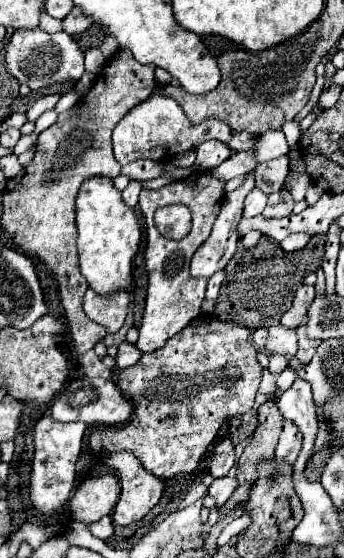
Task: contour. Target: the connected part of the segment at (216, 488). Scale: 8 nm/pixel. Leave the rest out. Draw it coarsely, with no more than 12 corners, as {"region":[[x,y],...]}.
{"region":[[217,478],[209,486],[209,496],[217,502],[217,508],[239,486],[237,478]]}

